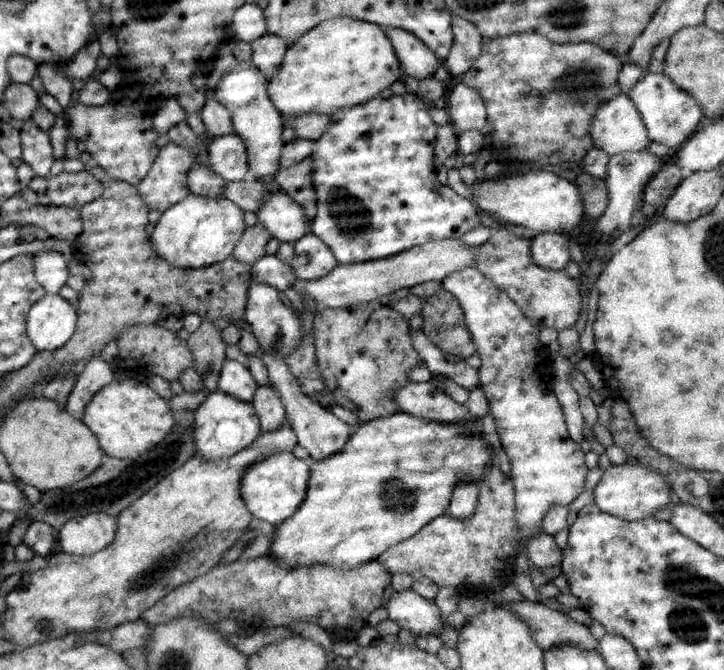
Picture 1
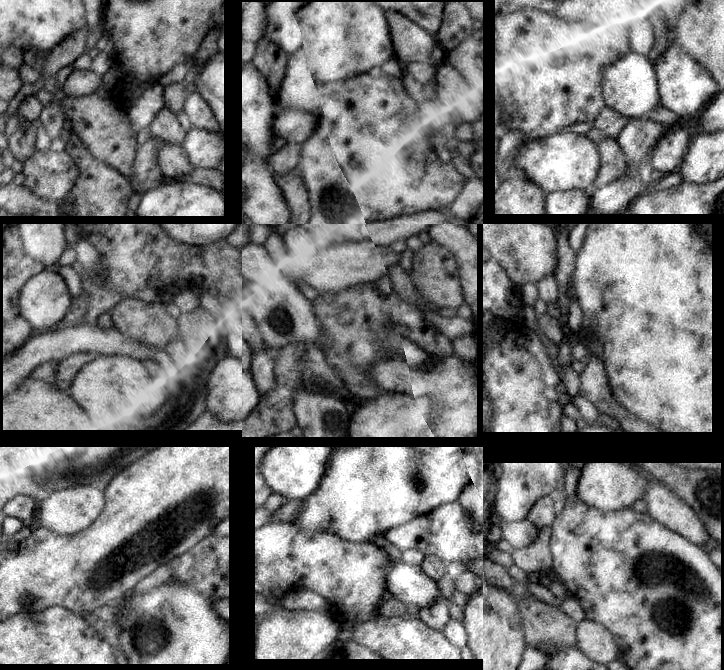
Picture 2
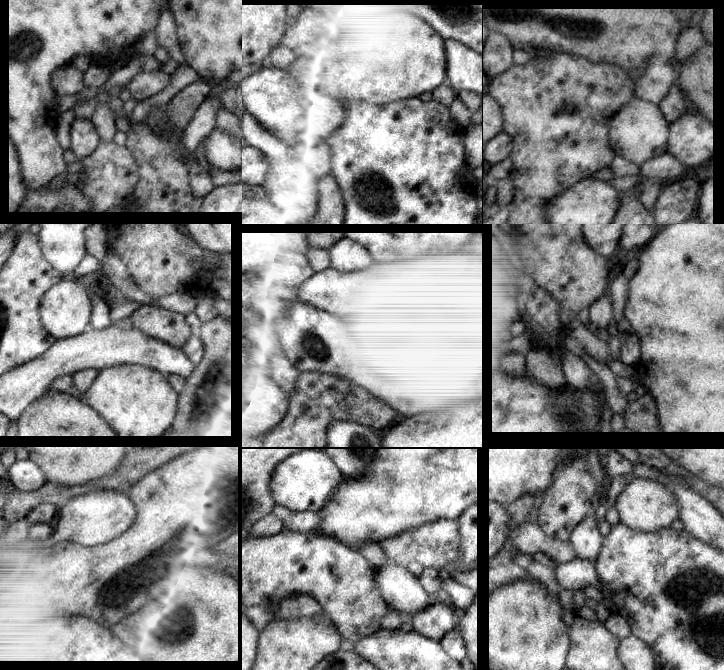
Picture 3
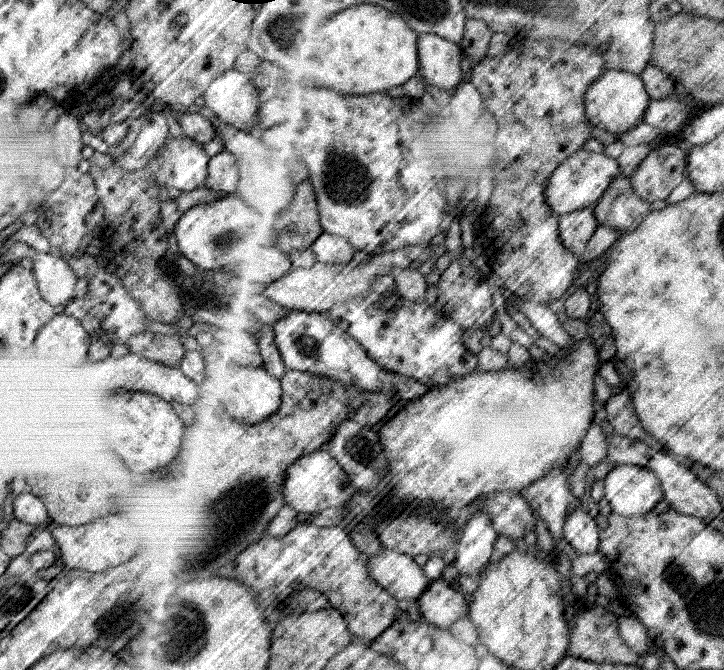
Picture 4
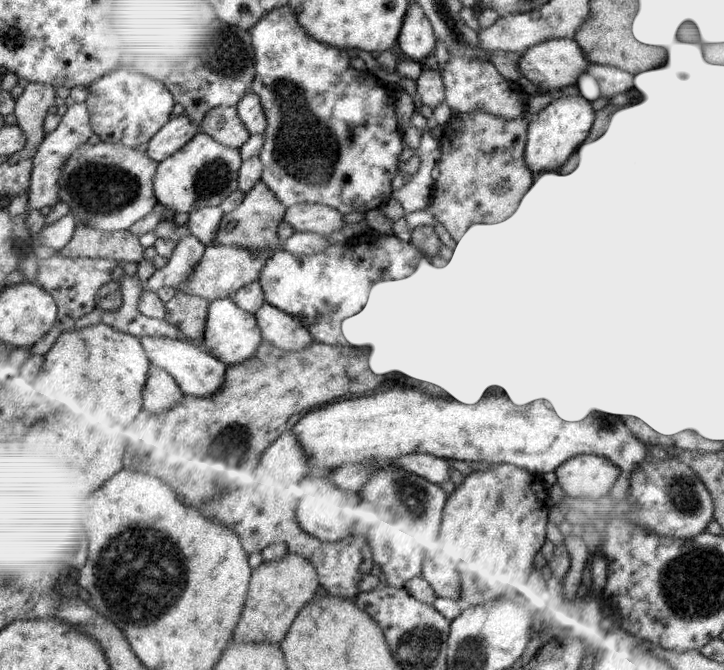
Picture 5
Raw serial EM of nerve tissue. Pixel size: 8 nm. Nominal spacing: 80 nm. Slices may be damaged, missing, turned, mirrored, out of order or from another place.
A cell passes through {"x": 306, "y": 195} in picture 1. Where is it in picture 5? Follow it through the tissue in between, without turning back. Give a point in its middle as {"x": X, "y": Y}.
{"x": 253, "y": 224}

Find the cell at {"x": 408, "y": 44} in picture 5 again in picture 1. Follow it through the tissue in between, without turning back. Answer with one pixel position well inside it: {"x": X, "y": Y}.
{"x": 417, "y": 60}

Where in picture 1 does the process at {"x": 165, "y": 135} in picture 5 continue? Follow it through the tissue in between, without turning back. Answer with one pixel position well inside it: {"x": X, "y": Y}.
{"x": 227, "y": 156}

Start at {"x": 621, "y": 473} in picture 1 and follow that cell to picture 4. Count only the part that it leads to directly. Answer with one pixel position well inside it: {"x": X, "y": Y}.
{"x": 630, "y": 491}

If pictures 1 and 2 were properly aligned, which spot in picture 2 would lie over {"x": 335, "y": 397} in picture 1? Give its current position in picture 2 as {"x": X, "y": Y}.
{"x": 333, "y": 377}

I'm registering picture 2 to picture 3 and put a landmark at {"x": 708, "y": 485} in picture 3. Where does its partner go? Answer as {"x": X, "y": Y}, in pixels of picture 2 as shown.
{"x": 665, "y": 467}

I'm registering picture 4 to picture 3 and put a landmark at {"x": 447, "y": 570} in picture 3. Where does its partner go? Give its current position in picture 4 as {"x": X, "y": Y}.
{"x": 454, "y": 560}

